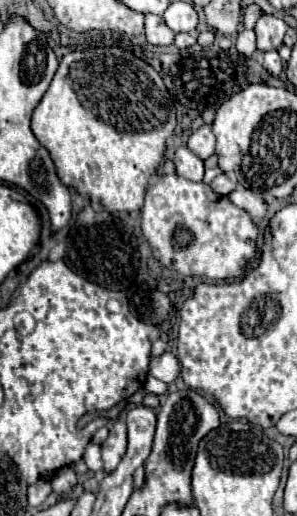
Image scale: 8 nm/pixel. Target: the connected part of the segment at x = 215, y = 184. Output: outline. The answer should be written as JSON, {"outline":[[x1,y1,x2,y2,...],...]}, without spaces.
{"outline":[[221,174,221,176,217,176,213,182,211,182,211,188,217,192,217,194,221,194,221,196,227,196,229,192,233,192,235,190,235,182,231,182,225,174]]}

